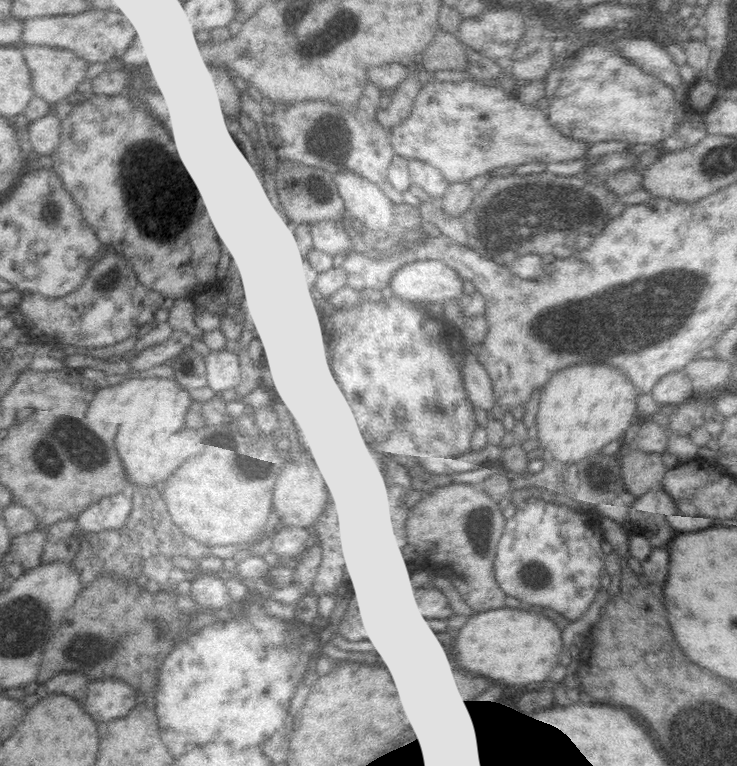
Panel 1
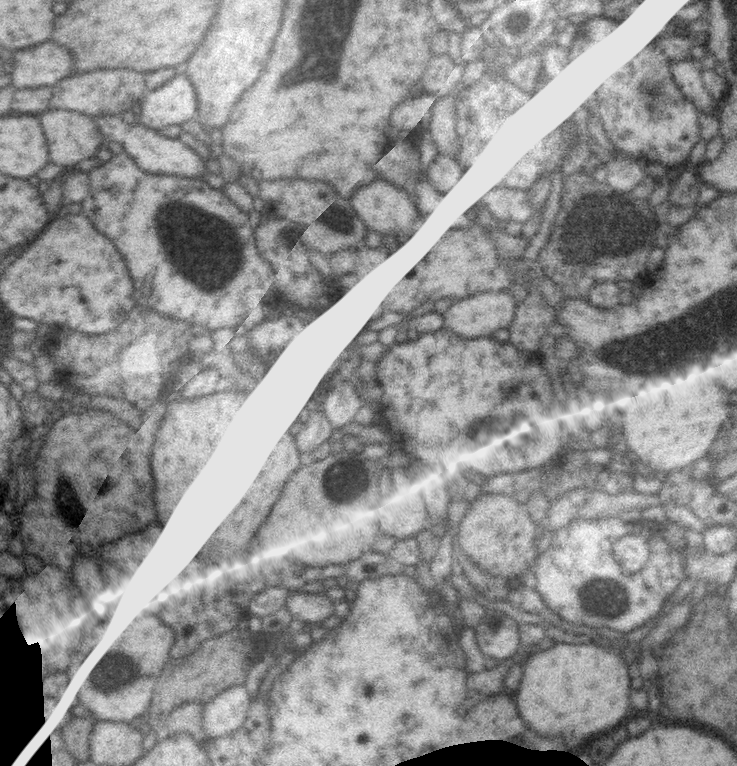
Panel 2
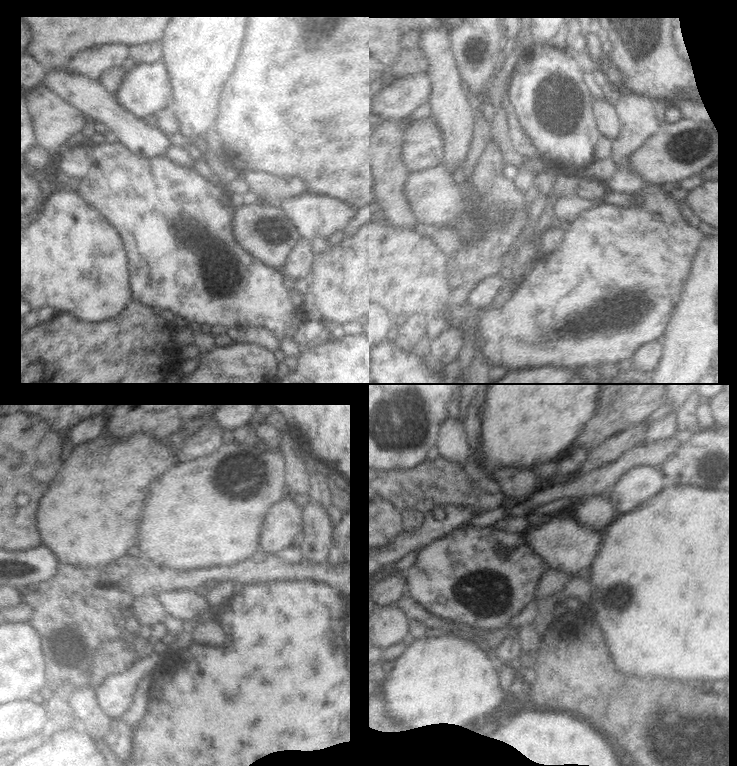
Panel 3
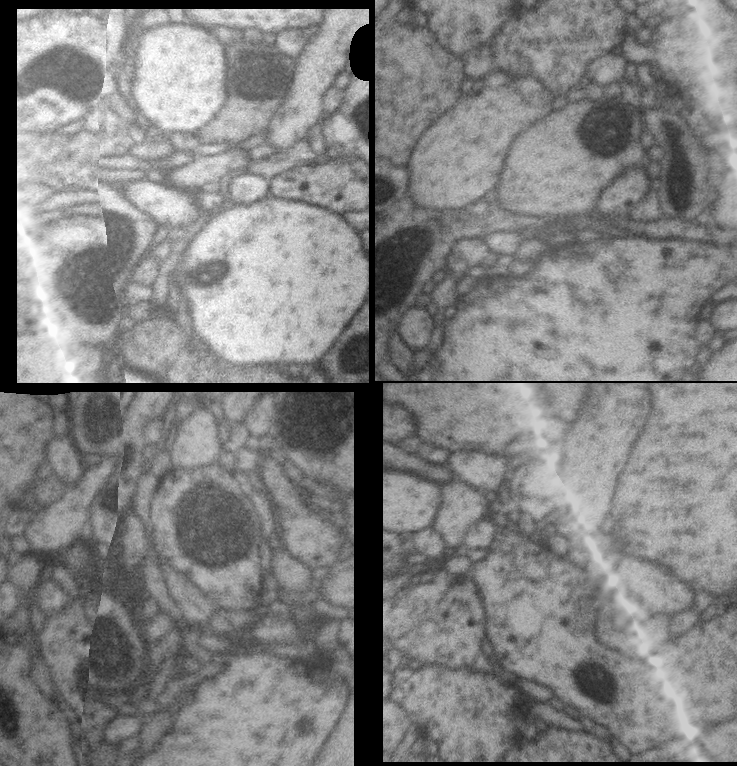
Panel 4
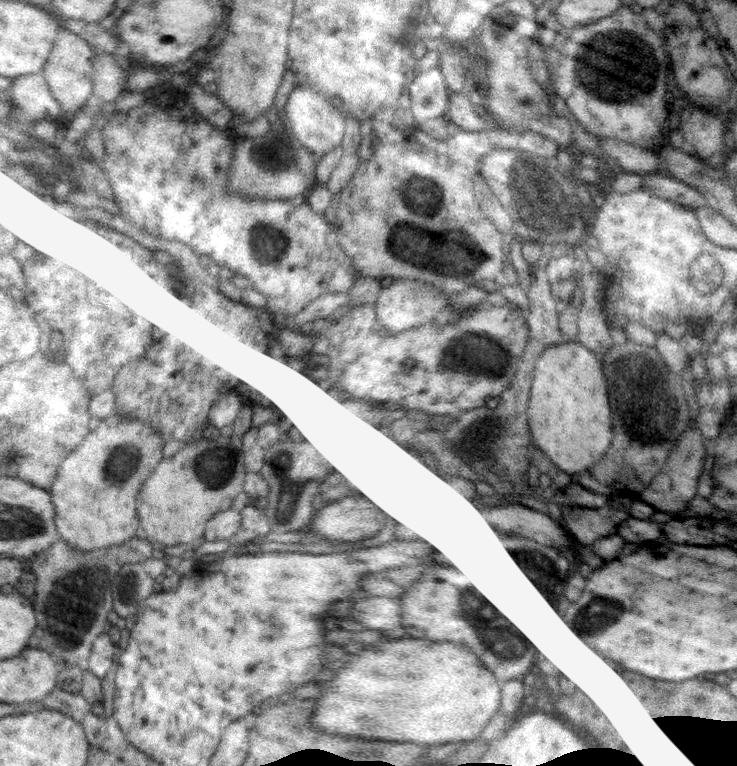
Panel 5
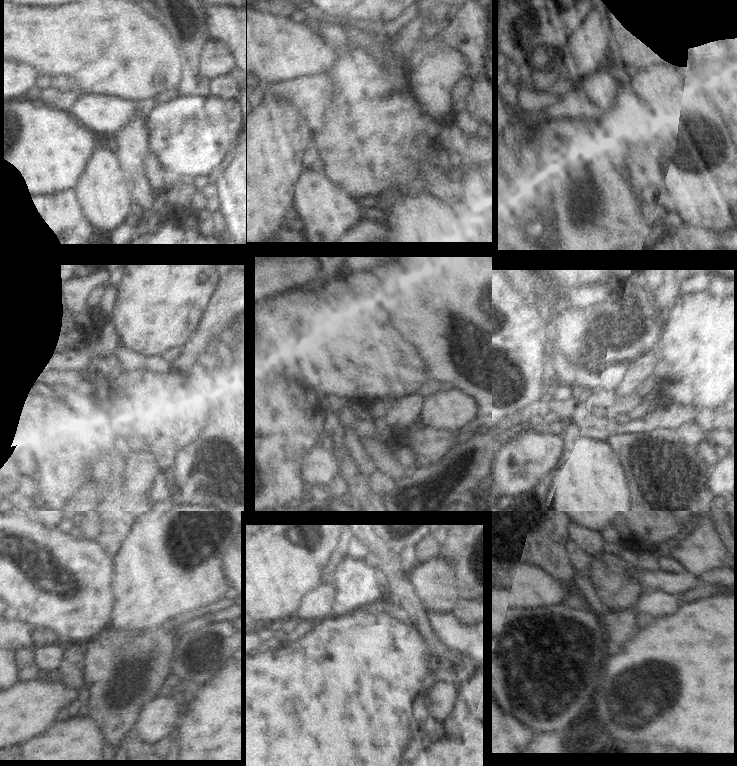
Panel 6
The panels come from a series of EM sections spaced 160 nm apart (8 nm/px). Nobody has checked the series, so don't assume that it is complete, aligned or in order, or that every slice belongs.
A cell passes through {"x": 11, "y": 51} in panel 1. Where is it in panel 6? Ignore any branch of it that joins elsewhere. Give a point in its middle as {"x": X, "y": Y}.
{"x": 38, "y": 151}

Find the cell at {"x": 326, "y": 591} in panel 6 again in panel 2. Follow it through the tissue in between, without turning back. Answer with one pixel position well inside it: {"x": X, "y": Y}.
{"x": 402, "y": 511}

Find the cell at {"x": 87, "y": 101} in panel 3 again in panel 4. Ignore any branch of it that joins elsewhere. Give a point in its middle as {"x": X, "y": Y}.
{"x": 482, "y": 471}

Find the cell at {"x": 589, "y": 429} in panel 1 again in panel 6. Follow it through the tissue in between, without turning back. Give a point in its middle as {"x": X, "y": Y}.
{"x": 590, "y": 492}

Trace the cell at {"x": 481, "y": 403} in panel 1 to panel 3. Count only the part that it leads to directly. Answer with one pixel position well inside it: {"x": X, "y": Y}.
{"x": 452, "y": 443}

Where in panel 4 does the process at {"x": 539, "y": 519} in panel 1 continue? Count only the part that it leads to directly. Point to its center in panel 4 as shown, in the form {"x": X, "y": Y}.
{"x": 81, "y": 274}

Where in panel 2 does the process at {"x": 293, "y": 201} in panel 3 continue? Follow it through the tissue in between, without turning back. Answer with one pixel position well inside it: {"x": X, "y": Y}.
{"x": 386, "y": 208}

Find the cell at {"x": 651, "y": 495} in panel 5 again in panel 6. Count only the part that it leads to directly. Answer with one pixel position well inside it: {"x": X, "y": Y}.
{"x": 706, "y": 550}

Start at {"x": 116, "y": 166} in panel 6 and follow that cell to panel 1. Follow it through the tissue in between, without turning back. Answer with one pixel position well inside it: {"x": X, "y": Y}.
{"x": 56, "y": 74}

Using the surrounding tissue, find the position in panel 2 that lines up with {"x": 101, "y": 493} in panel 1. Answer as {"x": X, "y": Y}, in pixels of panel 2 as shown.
{"x": 155, "y": 513}

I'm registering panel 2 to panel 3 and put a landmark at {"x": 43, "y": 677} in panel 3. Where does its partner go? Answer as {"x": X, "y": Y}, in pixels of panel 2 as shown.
{"x": 147, "y": 696}

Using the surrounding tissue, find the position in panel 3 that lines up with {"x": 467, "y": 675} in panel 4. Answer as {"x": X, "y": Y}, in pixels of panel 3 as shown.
{"x": 102, "y": 320}

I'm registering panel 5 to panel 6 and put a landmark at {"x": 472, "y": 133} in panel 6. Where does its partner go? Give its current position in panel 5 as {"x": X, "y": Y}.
{"x": 426, "y": 35}

